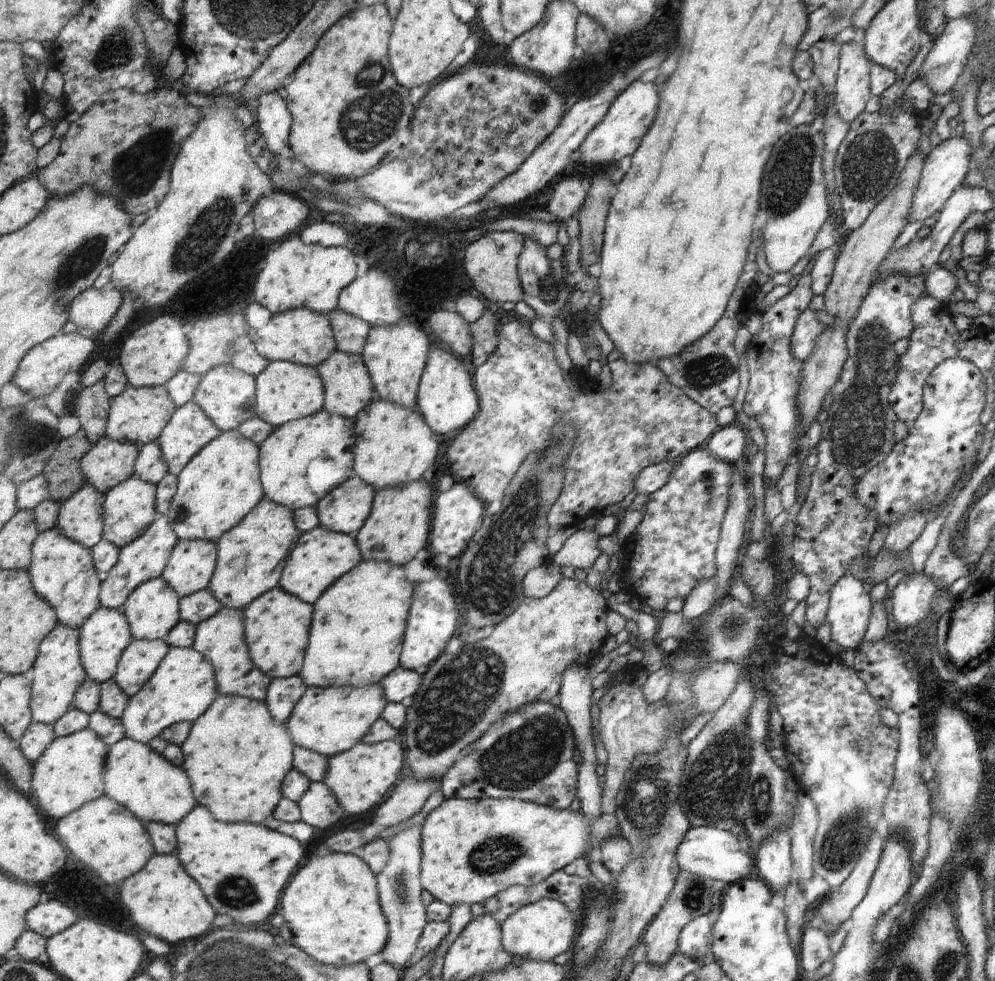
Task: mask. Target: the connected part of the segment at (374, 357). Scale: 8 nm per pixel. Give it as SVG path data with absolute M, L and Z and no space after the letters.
M407 324L403 328L395 325L373 326L362 356L370 369L378 398L419 411L417 404L420 383L426 370L425 364L429 360L429 340L423 330L419 330L415 324Z

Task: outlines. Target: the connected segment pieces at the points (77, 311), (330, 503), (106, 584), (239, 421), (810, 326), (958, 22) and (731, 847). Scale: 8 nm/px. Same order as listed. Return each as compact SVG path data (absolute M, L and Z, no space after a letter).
M111 284L83 291L72 303L70 320L81 328L89 328L94 336L102 334L121 307L121 293Z
M353 477L334 488L316 507L303 507L294 511L295 524L302 533L323 525L332 531L356 535L365 526L373 512L374 500L377 492L371 484L367 484L361 477Z
M160 515L149 527L149 530L126 547L120 549L120 559L115 568L103 577L102 581L102 606L108 609L122 609L131 593L142 584L163 576L170 563L171 555L178 546L180 538L174 531L168 515Z
M231 364L213 368L204 375L193 401L205 410L222 432L239 430L247 440L254 441L260 447L275 432L275 428L269 422L257 418L257 391L256 377Z
M807 308L795 320L793 334L789 339L791 356L795 356L795 360L807 360L815 348L815 338L825 330L826 326L817 320L815 313L815 310Z
M973 16L948 19L943 27L943 32L932 41L932 46L929 48L929 52L925 54L925 60L917 72L917 78L923 77L923 84L933 92L933 95L950 93L959 76L963 74L967 56L969 56L974 45L975 30L977 30L977 26Z
M692 827L679 846L678 860L680 868L695 876L705 876L709 880L719 880L725 885L733 884L739 878L746 878L751 872L751 860L745 852L739 850L737 840L722 827Z

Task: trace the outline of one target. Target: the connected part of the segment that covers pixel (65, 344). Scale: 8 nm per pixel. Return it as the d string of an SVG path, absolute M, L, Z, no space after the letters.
M61 333L32 348L23 358L12 382L21 391L28 391L29 394L33 394L34 398L40 398L44 403L45 396L53 394L63 384L67 372L77 373L77 370L81 370L87 364L93 350L95 350L93 337L89 339L78 333Z

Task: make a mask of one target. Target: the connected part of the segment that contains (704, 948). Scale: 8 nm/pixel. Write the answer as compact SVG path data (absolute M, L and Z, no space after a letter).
M708 915L692 920L683 928L679 938L679 950L685 956L691 956L693 960L699 958L703 963L713 960L711 958L711 940L713 937L712 924L709 924Z

